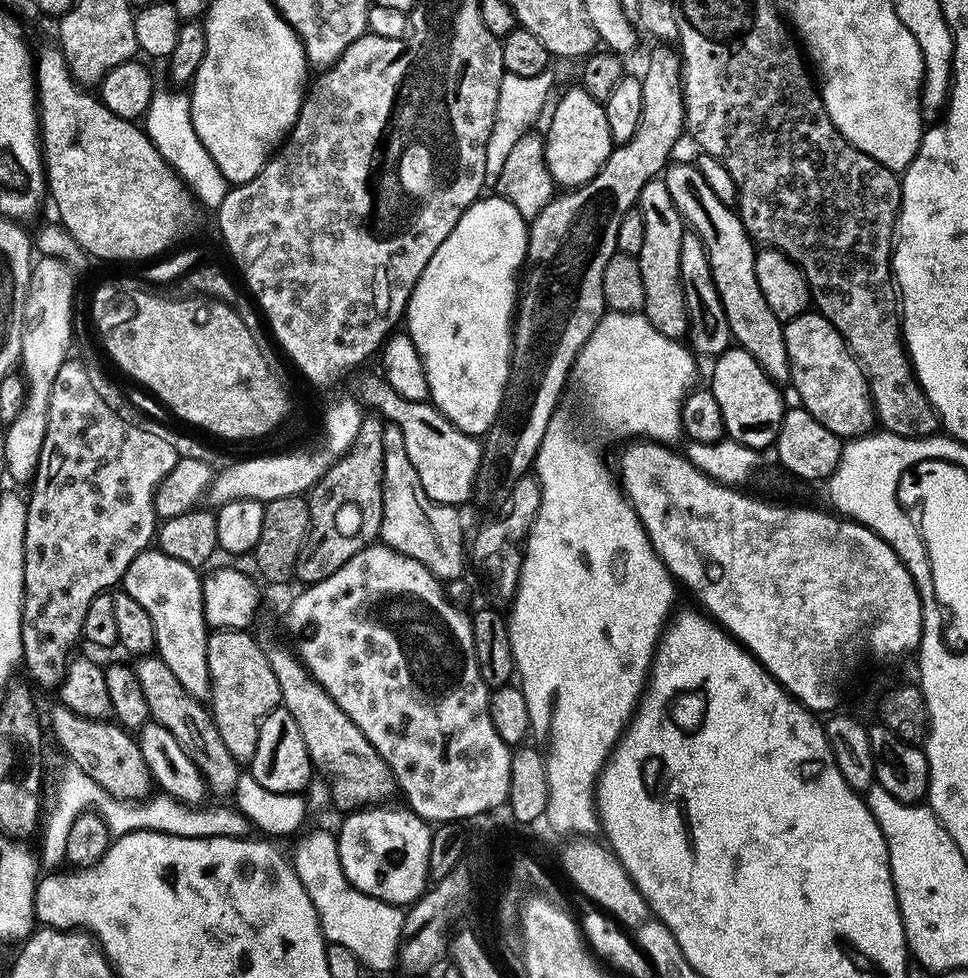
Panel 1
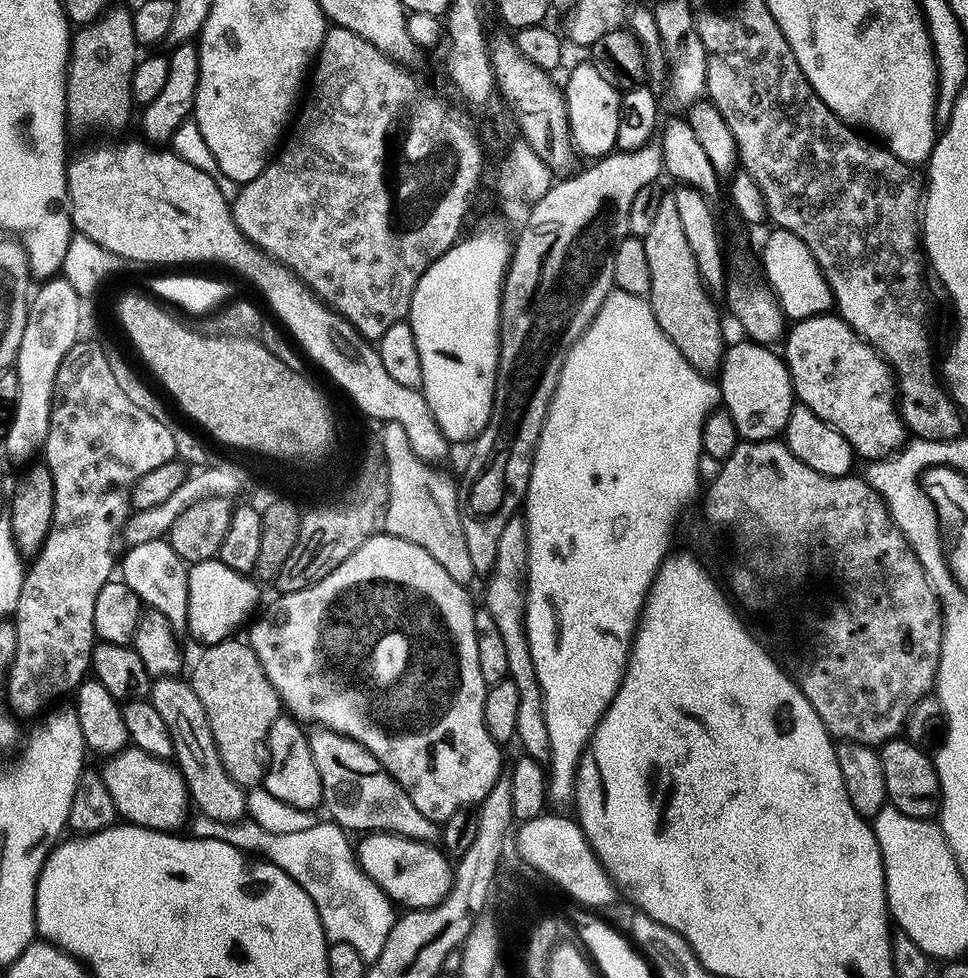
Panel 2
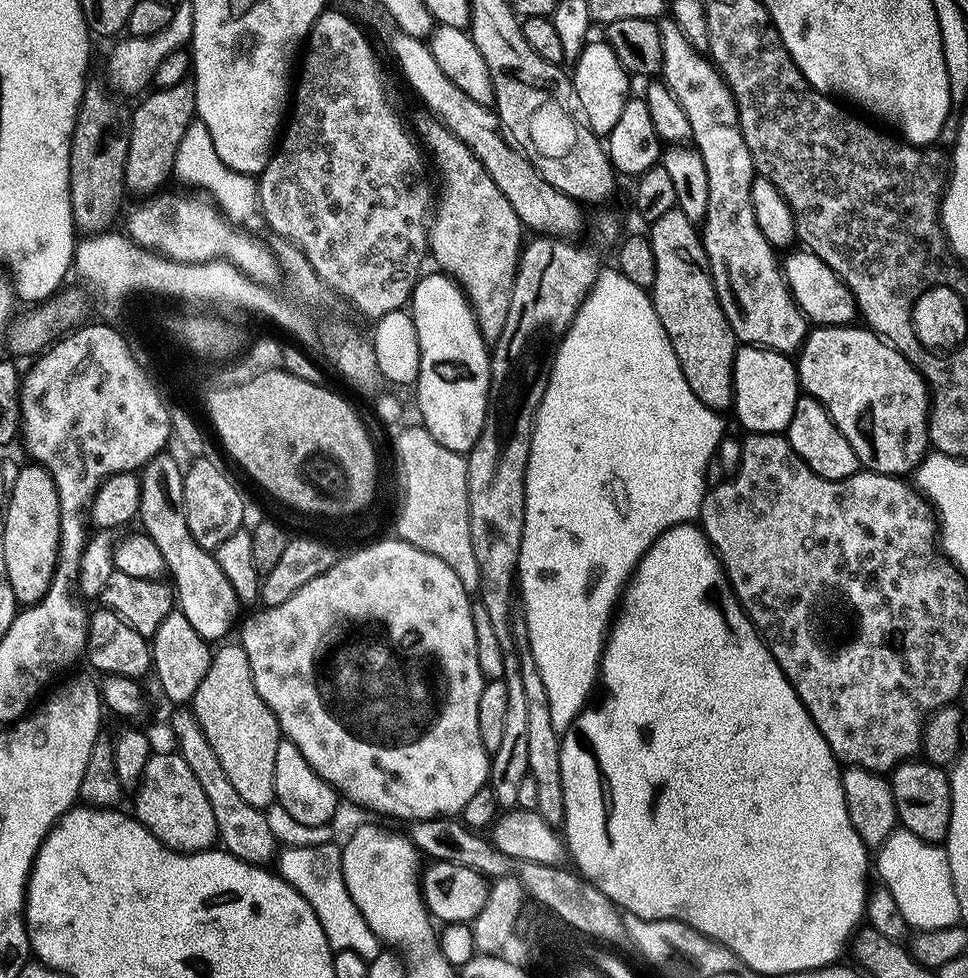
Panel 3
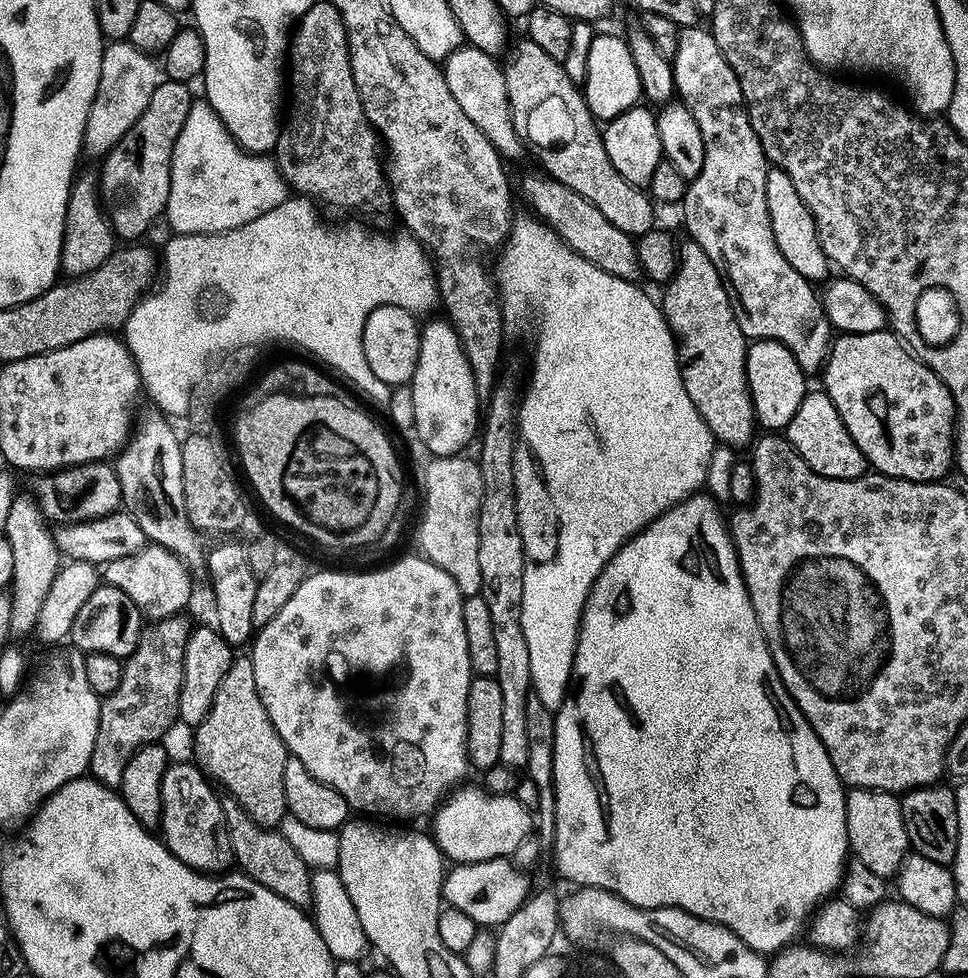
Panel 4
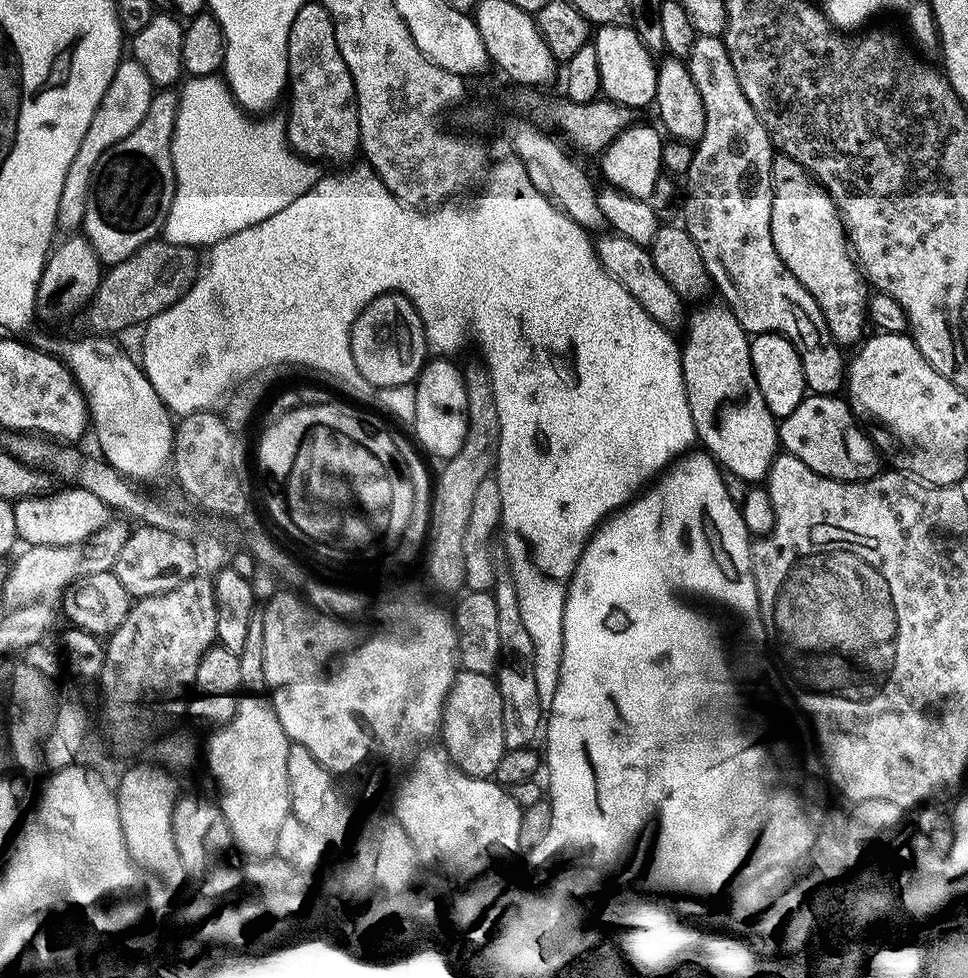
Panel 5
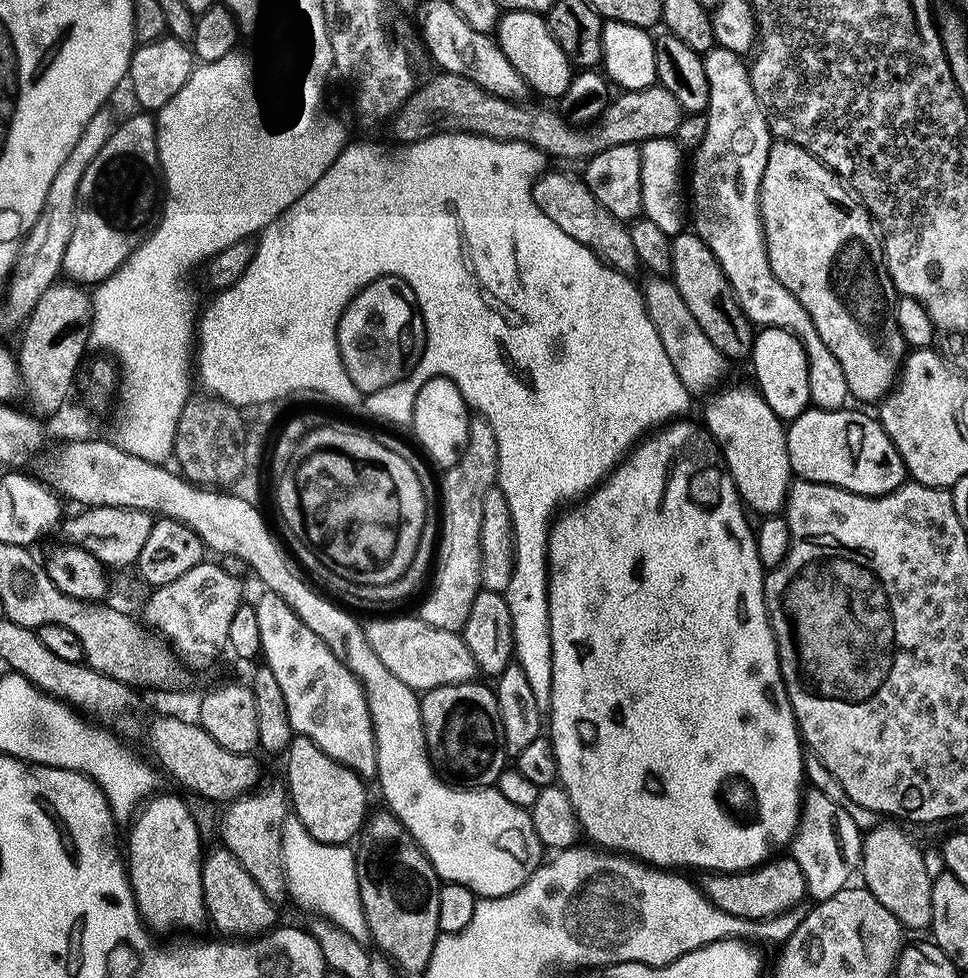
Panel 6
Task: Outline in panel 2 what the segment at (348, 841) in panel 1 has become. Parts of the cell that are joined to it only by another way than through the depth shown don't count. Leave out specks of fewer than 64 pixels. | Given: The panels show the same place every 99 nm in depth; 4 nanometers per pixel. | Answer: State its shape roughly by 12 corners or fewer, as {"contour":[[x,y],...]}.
{"contour":[[374,832],[360,869],[404,910],[438,906],[454,868],[435,843]]}

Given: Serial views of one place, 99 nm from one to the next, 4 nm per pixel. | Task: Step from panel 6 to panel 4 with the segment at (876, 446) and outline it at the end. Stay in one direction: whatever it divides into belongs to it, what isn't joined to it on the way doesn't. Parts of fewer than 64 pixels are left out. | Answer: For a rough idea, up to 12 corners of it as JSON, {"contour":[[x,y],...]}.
{"contour":[[805,391],[788,440],[818,474],[869,471],[834,402]]}

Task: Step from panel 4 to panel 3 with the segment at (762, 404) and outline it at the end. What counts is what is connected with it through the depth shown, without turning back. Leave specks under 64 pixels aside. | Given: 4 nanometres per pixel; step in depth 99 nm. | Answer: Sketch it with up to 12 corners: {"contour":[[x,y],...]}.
{"contour":[[737,347],[731,411],[787,433],[802,389],[791,355]]}

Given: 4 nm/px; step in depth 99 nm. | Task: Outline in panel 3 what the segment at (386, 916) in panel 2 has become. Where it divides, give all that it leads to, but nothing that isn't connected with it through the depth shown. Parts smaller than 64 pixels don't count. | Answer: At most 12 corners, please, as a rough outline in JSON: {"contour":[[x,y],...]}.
{"contour":[[285,847],[279,875],[306,898],[333,951],[382,943],[346,888],[341,847]]}

